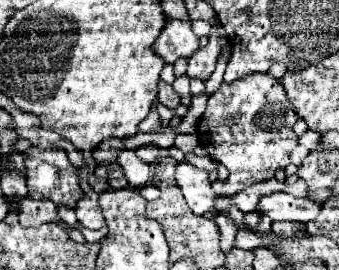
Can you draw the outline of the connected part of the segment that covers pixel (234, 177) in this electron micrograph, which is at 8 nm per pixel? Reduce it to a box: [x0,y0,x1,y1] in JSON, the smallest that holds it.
[198,74,298,194]

